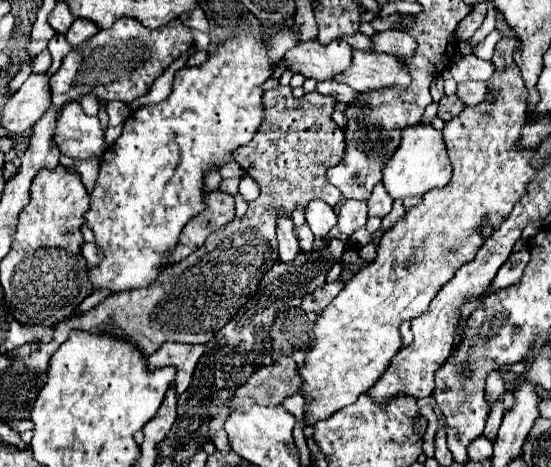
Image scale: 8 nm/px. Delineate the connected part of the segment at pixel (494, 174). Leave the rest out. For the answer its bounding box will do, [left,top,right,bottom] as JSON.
[298,37,534,427]

